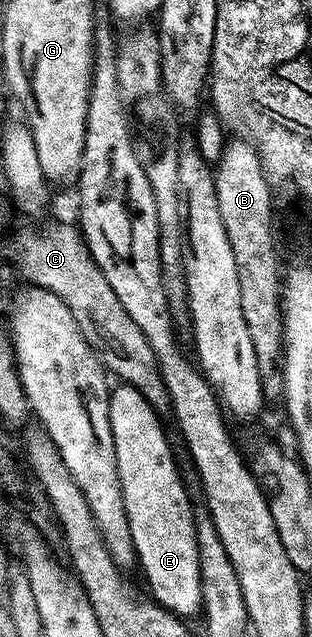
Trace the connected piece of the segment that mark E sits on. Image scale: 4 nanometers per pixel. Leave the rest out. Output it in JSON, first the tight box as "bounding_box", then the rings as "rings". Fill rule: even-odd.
{"bounding_box":[109,384,202,620],"rings":[[[119,384],[110,391],[109,420],[113,432],[113,444],[117,452],[117,472],[121,480],[121,492],[125,500],[125,512],[129,516],[129,532],[133,532],[133,544],[137,555],[137,566],[147,577],[151,585],[150,597],[164,609],[178,615],[183,620],[190,614],[200,613],[202,590],[199,582],[198,542],[195,539],[192,504],[187,496],[187,487],[183,484],[180,467],[175,467],[175,458],[171,455],[171,446],[163,435],[160,415],[150,406],[143,393],[134,386]]]}

